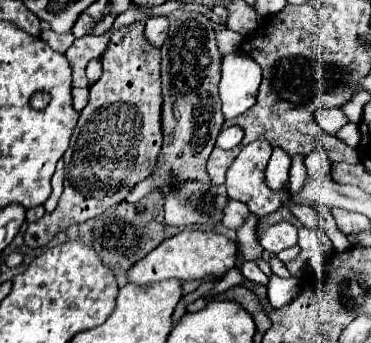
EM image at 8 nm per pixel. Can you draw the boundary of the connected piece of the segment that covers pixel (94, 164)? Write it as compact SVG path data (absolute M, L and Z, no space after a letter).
M135 21L113 31L103 55L103 75L91 87L89 103L81 111L71 145L63 155L65 189L53 213L29 223L23 241L31 249L45 247L69 225L85 223L125 201L133 185L151 175L161 149L161 53L143 37L145 23Z

